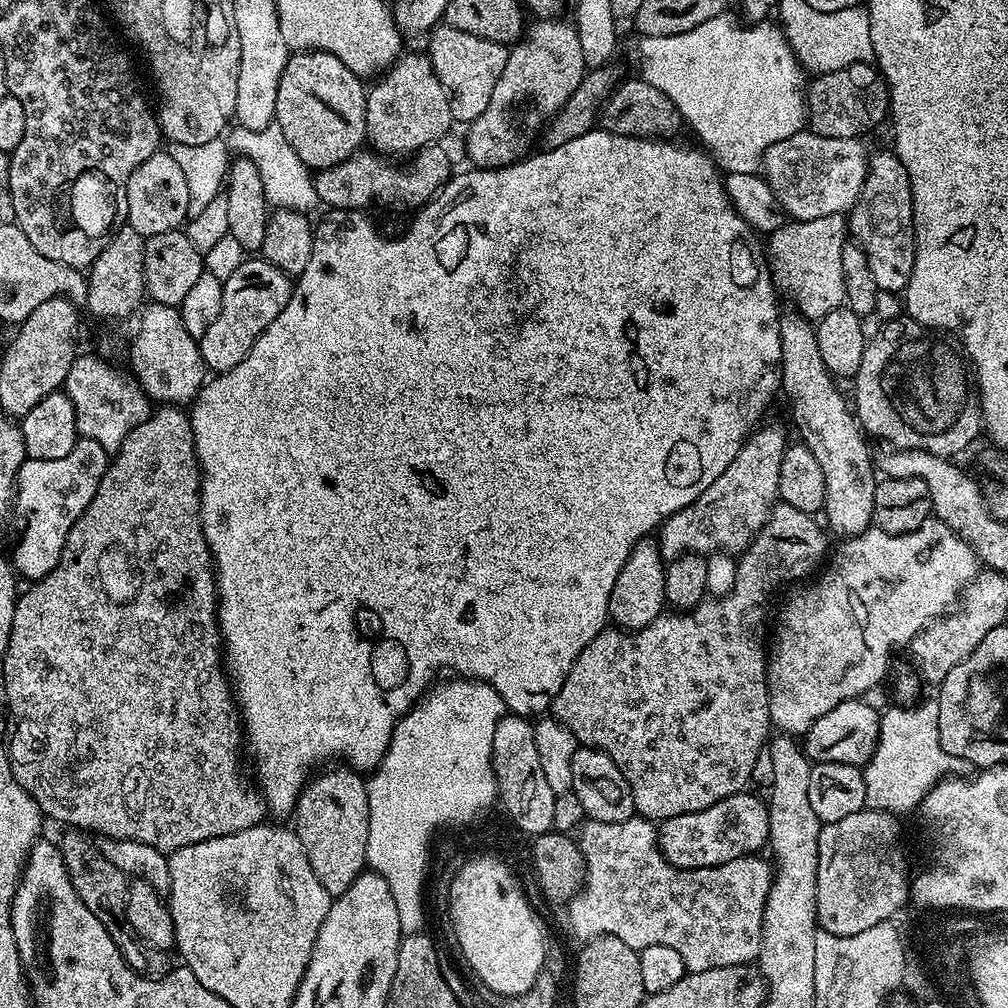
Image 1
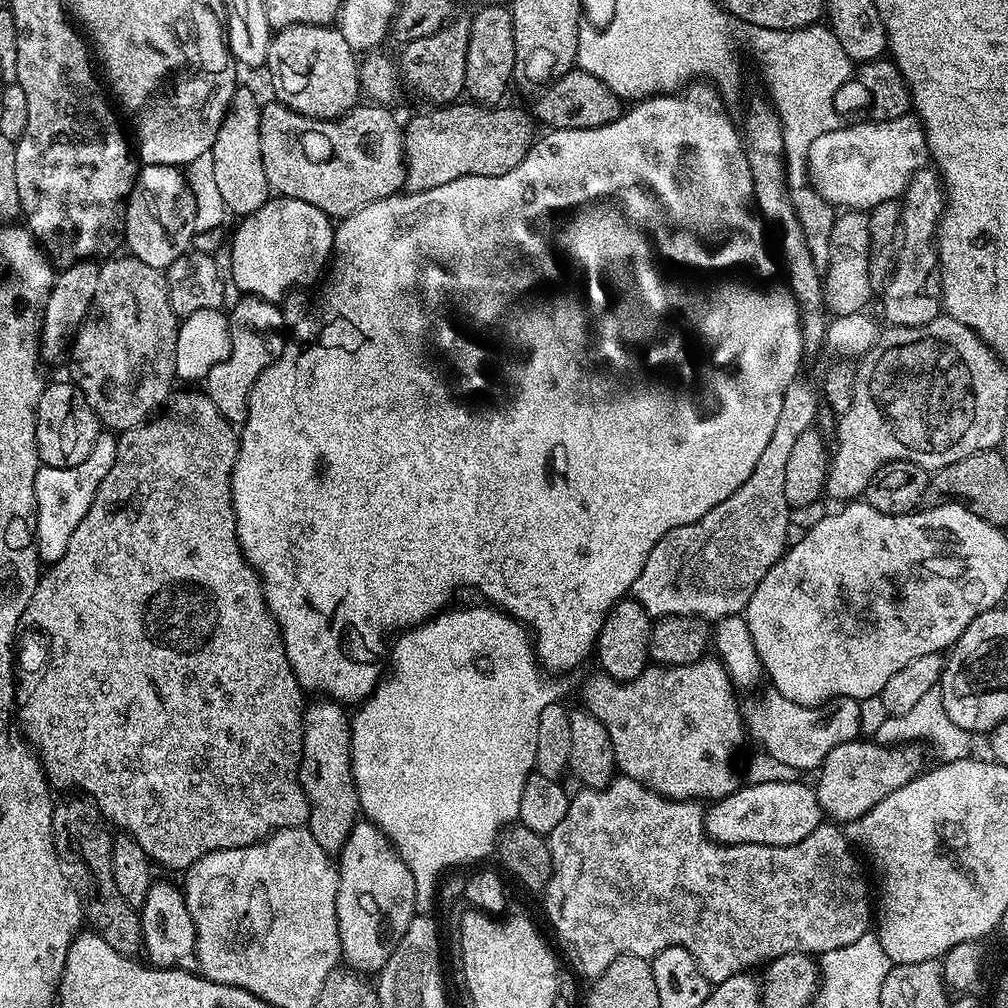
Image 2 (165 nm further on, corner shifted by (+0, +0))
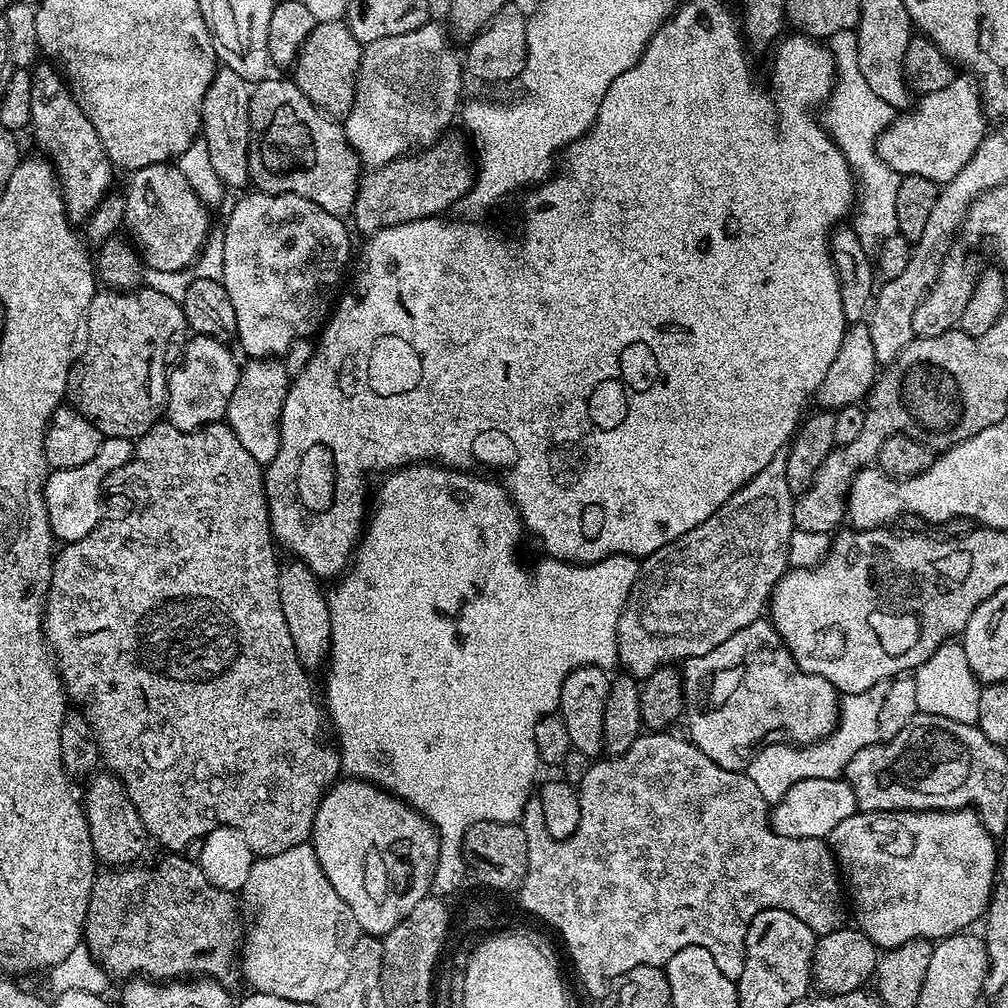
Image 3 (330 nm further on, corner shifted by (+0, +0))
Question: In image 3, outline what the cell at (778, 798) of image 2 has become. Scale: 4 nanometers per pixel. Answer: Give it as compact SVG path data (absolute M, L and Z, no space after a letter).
M806 778L802 782L794 782L790 790L771 809L772 829L778 834L790 838L810 838L824 840L831 837L834 826L843 822L857 812L854 790L847 779Z

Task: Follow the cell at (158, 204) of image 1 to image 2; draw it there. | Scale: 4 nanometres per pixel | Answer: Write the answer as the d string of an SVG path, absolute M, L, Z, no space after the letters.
M145 164L136 173L132 193L124 215L123 243L127 251L146 266L167 270L183 252L193 247L196 207L194 194L188 185L187 175L180 168Z

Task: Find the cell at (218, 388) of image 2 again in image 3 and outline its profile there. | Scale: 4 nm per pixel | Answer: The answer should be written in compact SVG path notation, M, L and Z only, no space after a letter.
M252 358L241 367L240 381L230 394L226 423L234 430L238 442L254 457L254 462L267 466L274 462L280 445L280 415L286 402L290 377L286 366L276 358Z

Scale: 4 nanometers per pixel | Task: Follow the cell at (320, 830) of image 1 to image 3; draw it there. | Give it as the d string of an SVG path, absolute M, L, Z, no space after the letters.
M295 558L285 559L280 565L278 578L278 598L282 598L282 614L286 614L286 626L290 626L290 634L294 638L294 650L300 663L309 670L323 669L328 659L328 651L332 645L332 623L328 613L326 592L320 589L321 577L315 576L308 566Z

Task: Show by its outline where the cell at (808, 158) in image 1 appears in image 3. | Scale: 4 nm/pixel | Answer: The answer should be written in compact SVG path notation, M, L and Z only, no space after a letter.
M960 74L946 86L946 90L925 92L917 100L920 101L916 109L914 104L911 110L897 115L891 126L884 129L876 141L876 151L886 166L900 173L901 177L921 176L941 186L949 184L954 174L970 162L974 150L978 150L986 135L986 113L977 81Z

